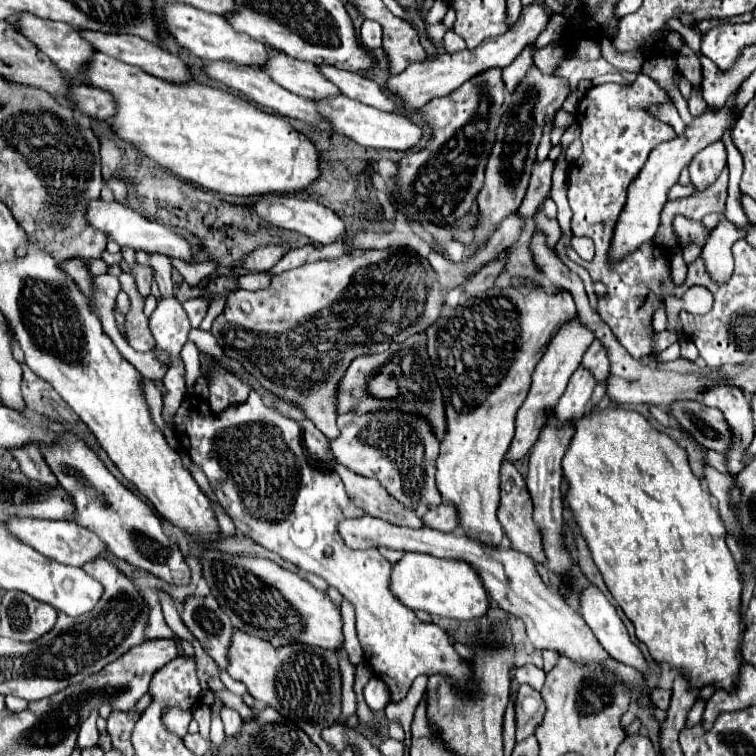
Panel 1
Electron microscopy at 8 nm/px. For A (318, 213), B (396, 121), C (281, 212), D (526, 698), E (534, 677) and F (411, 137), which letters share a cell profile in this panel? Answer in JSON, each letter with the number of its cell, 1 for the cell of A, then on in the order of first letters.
{"A":1,"B":2,"C":1,"D":3,"E":4,"F":2}

